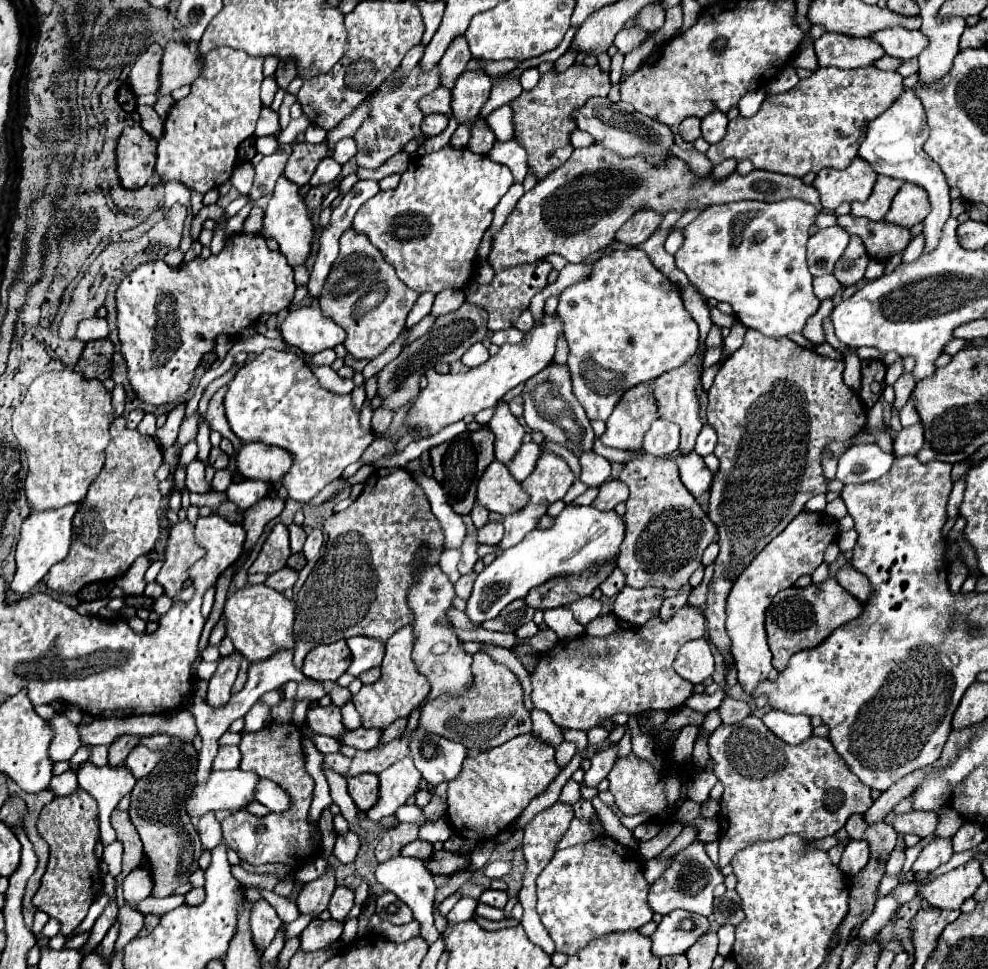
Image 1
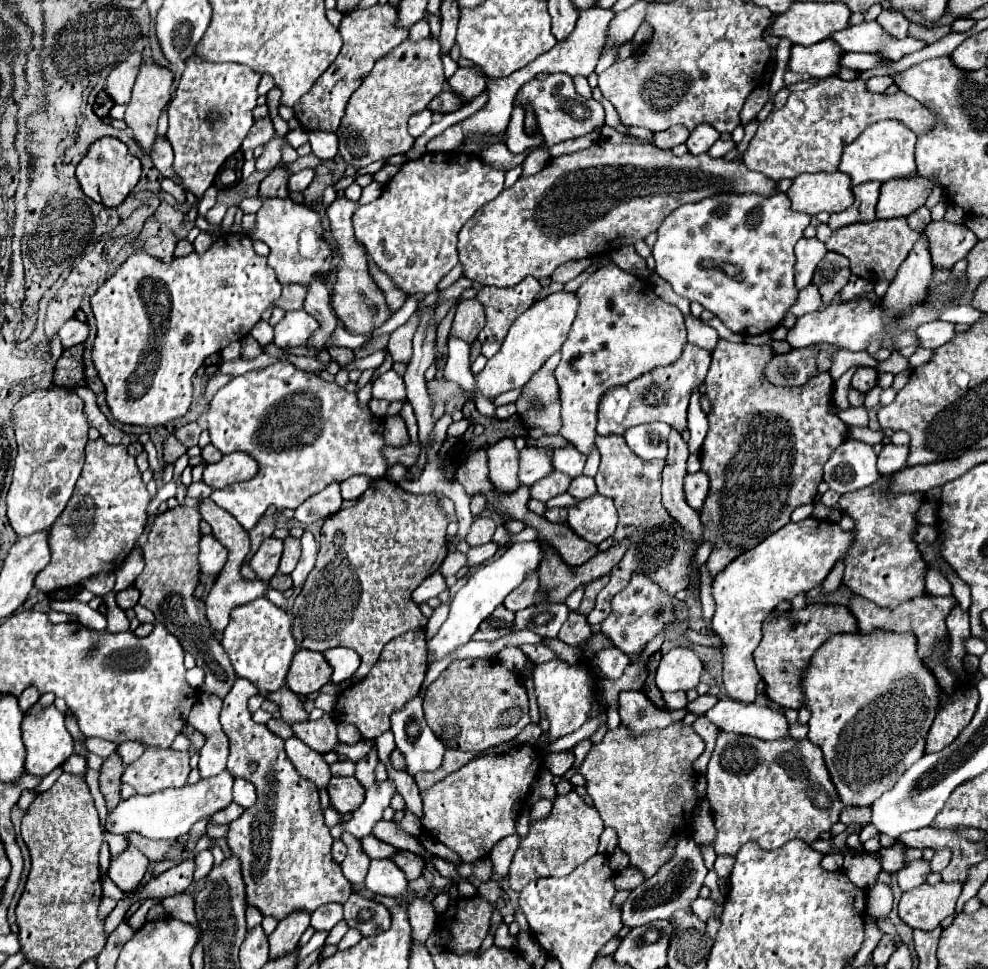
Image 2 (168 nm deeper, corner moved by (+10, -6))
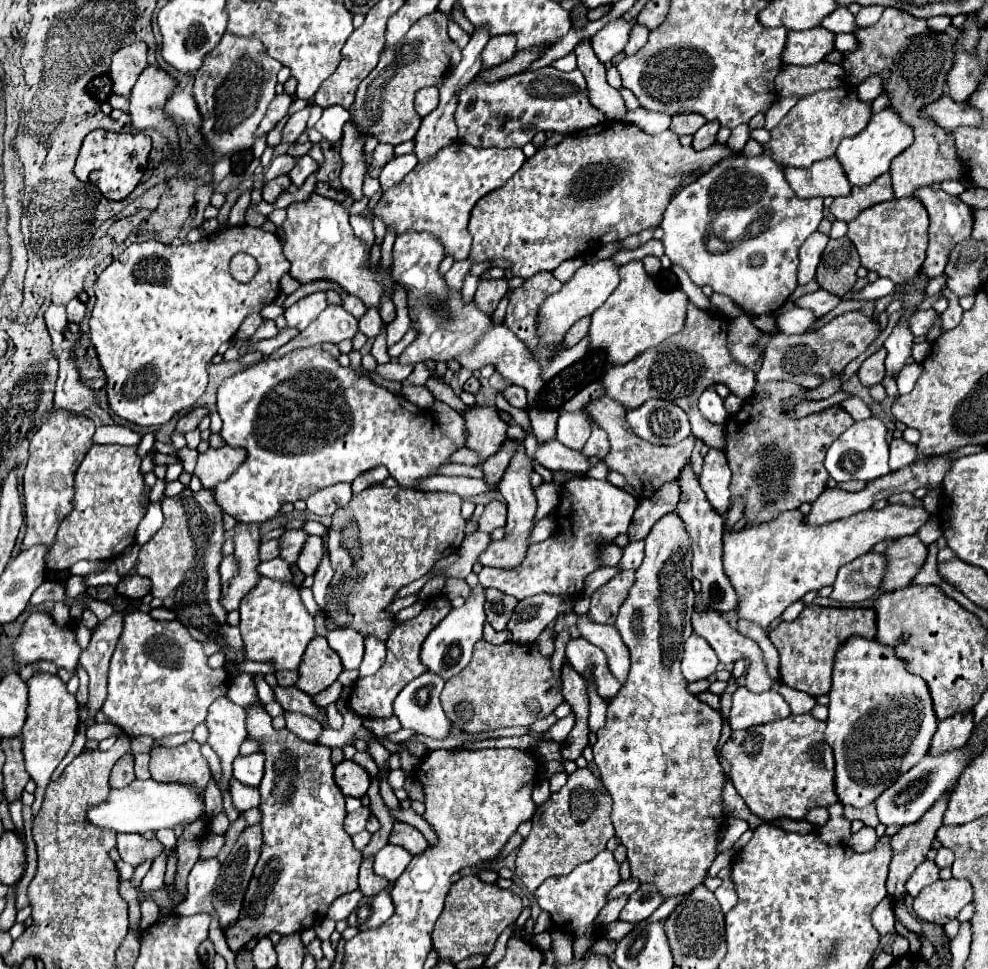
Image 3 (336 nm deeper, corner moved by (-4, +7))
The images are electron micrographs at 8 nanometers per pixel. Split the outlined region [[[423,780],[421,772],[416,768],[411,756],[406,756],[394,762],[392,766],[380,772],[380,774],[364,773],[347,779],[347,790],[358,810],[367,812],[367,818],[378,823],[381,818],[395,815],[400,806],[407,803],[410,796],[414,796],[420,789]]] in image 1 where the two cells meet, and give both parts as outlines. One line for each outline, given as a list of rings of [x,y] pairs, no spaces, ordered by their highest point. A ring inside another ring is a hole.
[[[409,755],[380,772],[378,778],[380,784],[378,802],[367,811],[367,818],[374,823],[378,823],[385,816],[395,815],[396,810],[418,792],[423,780],[421,772]]]
[[[364,773],[347,779],[347,790],[358,810],[367,812],[378,802],[379,778],[376,774]]]

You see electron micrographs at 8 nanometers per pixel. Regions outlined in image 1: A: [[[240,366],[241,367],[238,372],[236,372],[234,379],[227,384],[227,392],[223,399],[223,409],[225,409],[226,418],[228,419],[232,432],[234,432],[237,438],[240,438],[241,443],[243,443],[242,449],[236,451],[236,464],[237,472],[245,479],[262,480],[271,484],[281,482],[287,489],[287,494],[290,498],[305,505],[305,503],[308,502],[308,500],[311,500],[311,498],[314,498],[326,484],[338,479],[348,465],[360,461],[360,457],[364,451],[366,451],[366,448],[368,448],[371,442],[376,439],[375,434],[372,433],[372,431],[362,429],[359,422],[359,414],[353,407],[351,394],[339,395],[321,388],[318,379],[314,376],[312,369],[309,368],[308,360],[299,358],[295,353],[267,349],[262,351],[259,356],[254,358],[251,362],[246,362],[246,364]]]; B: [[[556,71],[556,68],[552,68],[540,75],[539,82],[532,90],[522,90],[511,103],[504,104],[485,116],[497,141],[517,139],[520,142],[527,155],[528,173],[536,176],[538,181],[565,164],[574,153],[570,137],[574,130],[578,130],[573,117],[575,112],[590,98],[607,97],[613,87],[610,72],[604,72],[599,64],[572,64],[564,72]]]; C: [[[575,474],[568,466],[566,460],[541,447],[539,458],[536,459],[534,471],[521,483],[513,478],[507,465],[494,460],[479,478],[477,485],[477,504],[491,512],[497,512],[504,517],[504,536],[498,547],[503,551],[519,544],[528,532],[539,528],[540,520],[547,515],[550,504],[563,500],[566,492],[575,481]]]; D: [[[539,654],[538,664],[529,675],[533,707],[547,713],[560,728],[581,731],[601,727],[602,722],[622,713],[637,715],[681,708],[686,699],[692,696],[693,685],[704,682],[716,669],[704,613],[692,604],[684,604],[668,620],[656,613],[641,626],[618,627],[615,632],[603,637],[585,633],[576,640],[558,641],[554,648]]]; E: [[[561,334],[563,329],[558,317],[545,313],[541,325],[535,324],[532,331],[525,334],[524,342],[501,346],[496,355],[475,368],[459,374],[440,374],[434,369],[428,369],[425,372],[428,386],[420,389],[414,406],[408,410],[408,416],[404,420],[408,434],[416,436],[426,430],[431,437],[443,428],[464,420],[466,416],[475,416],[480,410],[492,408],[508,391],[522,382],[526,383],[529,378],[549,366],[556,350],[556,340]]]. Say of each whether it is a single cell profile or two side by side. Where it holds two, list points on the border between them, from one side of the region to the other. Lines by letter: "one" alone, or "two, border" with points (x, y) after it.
A: two, border (243, 443), (256, 440), (277, 444), (285, 449), (292, 456), (293, 463), (281, 481)
B: two, border (510, 103), (512, 121), (515, 138)
C: two, border (521, 483), (521, 488), (528, 497), (526, 503), (521, 508), (505, 516)
D: two, border (706, 637), (701, 636), (687, 641), (677, 651), (672, 663), (673, 669), (693, 684)
E: one

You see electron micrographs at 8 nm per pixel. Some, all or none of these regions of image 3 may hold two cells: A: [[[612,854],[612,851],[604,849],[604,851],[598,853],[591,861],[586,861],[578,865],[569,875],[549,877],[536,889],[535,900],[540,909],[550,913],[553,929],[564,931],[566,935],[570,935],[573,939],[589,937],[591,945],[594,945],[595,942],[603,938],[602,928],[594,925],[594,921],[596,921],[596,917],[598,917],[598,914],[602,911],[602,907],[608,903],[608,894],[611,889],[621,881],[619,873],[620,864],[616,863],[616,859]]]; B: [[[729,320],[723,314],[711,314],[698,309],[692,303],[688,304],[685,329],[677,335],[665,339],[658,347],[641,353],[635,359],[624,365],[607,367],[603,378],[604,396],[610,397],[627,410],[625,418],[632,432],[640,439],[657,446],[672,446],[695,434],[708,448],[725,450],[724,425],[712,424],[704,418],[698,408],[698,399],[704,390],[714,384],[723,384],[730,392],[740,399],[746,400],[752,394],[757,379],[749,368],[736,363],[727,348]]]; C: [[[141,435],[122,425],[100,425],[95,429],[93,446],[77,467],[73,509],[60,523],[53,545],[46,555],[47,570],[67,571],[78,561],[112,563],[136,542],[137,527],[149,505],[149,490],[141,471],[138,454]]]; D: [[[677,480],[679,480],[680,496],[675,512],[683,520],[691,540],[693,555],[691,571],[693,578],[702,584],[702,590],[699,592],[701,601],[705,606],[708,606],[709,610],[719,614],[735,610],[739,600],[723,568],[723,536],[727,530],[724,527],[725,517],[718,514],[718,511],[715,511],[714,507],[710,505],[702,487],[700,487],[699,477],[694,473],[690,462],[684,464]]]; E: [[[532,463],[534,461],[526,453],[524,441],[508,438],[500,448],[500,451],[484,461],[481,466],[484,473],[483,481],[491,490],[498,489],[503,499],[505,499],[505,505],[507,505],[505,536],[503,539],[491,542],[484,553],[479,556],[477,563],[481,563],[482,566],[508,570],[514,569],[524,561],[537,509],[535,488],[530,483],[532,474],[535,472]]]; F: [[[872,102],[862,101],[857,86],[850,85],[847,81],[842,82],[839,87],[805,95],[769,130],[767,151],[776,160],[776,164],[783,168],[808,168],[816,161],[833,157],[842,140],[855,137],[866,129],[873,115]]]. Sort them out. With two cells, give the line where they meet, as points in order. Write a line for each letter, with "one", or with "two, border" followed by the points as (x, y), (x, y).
A: one
B: two, border (627, 410), (639, 406), (650, 398), (670, 400), (687, 417), (691, 433)
C: two, border (93, 444), (114, 443), (123, 445), (134, 444), (136, 446)
D: one
E: two, border (513, 440), (513, 452), (496, 488)
F: one

